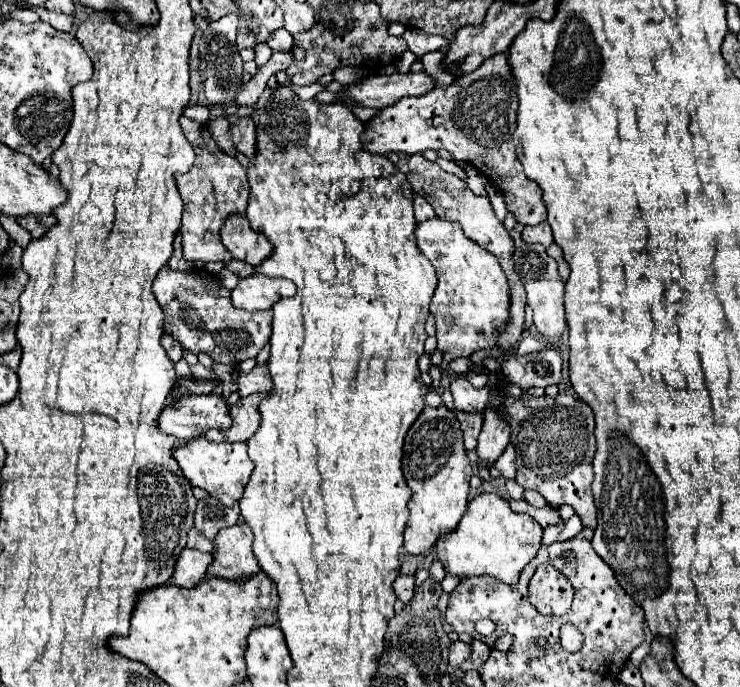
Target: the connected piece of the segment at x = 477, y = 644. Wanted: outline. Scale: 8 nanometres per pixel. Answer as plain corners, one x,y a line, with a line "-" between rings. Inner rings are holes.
472,640
470,646
472,646
472,654
470,654
470,658
466,662
462,662
462,666
460,666
462,670
476,670
476,668
480,668
482,662
486,660
486,656
490,654
490,646
484,644
482,640

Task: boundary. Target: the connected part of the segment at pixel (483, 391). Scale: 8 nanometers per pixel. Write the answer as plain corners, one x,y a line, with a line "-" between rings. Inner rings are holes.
456,378
452,384
450,384
450,392
454,396
454,404
456,404
456,410
462,410
462,412
468,412
468,414
474,414
474,412
480,412
484,414
486,408
488,408
488,398
490,398
490,386
484,386
484,388
474,388
466,378

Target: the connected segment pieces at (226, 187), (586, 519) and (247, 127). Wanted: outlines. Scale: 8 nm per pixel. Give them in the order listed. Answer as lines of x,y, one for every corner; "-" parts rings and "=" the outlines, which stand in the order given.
182,116
180,126
196,152
194,166
186,174
176,176
176,184
184,200
184,214
180,226
184,258
198,262
216,262
216,260
230,262
232,256
220,240
220,228
226,222
226,218
230,218
230,214
232,216
246,214
248,192
250,192
246,180
246,168
240,166
240,162
234,156
226,156
226,152
222,152
216,146
206,124
=
558,394
554,398
550,396
530,396
526,398
506,398
502,402
500,408
504,420
508,422
510,430
512,430
512,446
516,452
520,452
520,470
516,472
516,482
522,488
530,488
536,490
538,494
544,496
544,500
558,508
562,504
568,504
576,510
576,514
580,516
582,524
586,528
596,528
596,506
594,506
594,498
592,498
592,458
596,452
596,440
594,440
594,416
592,416
592,408
588,404
584,404
580,398
576,396
568,396
568,394
=
250,116
238,118
230,126
230,132
232,132
232,140
234,140
234,146
238,148
238,152
242,152
250,158
250,154
254,154
254,132
256,132
254,120

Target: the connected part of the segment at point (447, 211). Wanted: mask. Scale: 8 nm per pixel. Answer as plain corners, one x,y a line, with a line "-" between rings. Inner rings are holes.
388,154
388,160
406,174
408,182
412,184
414,192
424,196
426,202
434,208
434,212
438,214
438,218
448,220
448,222
458,222
464,230
464,234
474,240
478,246
486,248
490,254
494,254
508,278
510,284
510,298
512,298
512,306
510,306
510,322
506,324
502,336
498,336
498,346
500,348
512,348
514,344
518,344
518,340
522,338
524,332
524,306
526,306
526,292
524,292
524,284
520,280
520,276
514,270
514,242
508,234
508,230
502,226
502,222
496,218
492,204
486,196
476,196
468,184
456,176
450,174
446,170
442,170
436,162
426,160
422,154

